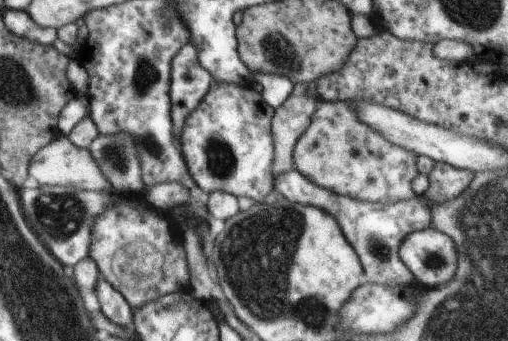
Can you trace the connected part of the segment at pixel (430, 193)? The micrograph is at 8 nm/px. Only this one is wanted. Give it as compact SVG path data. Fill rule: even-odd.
M435 162L427 176L431 183L429 187L426 187L423 196L431 201L448 201L456 195L461 195L462 191L469 187L469 184L473 182L473 175L472 172Z

